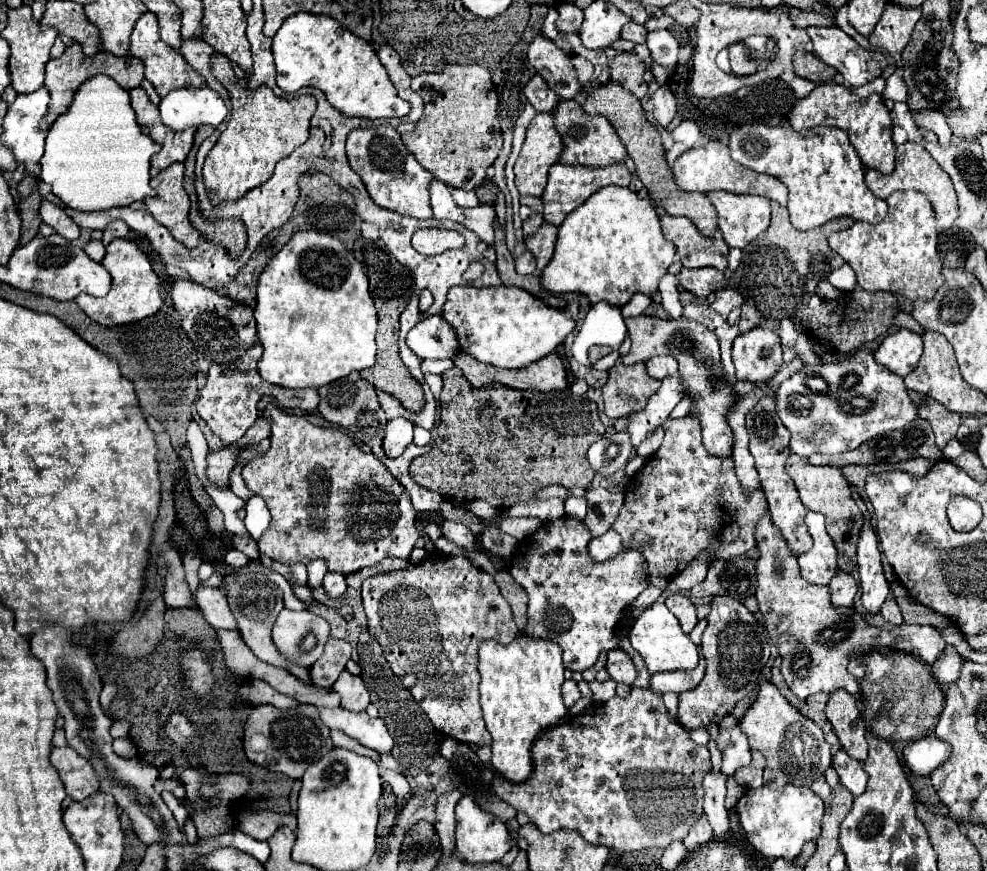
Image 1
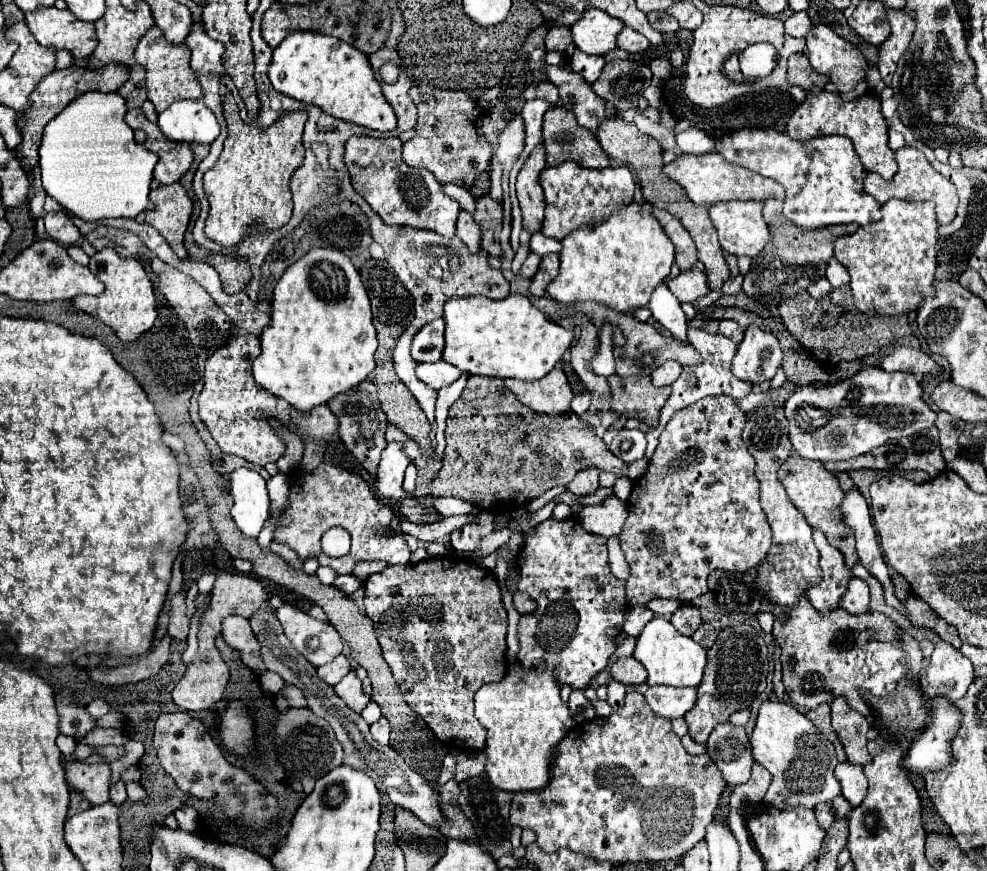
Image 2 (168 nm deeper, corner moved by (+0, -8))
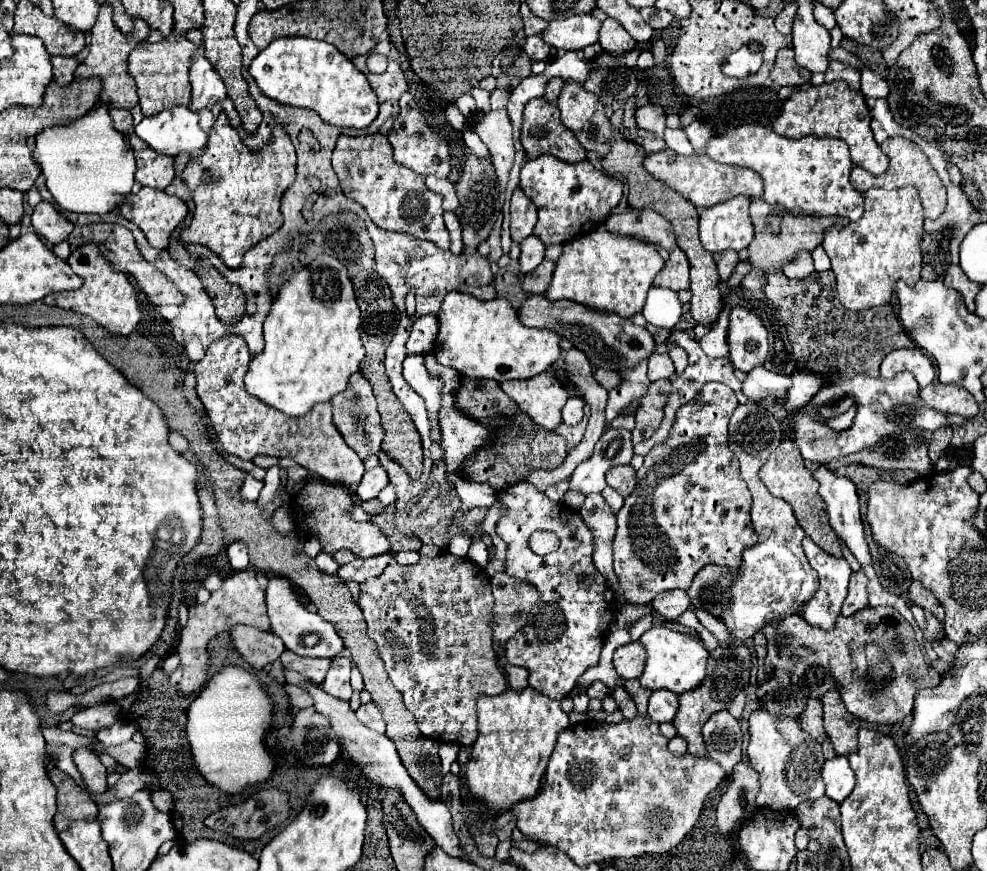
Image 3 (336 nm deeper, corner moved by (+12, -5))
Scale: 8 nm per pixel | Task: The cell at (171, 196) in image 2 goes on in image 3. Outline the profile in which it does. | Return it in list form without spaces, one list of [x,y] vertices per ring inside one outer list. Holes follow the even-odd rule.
[[[141,187],[141,191],[137,195],[129,195],[129,199],[119,207],[121,215],[129,221],[133,221],[147,237],[147,241],[155,247],[155,249],[167,249],[169,243],[169,235],[173,233],[173,229],[185,219],[187,215],[187,205],[183,199],[175,197],[175,195],[167,195],[161,189],[153,189],[153,187]]]

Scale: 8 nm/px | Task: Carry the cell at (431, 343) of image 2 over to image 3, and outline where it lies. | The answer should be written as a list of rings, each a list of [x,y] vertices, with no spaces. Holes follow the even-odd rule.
[[[423,315],[415,319],[409,341],[407,341],[407,353],[409,355],[427,355],[433,351],[437,335],[437,317],[435,315]]]

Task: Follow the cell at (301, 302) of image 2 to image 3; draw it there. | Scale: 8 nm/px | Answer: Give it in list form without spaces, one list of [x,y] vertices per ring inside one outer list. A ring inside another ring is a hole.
[[[327,253],[319,255],[305,269],[291,275],[273,299],[271,311],[263,323],[265,349],[259,355],[251,357],[243,379],[245,389],[263,403],[283,411],[285,415],[299,417],[309,413],[313,405],[329,401],[333,395],[345,391],[349,377],[359,371],[359,363],[365,357],[359,323],[361,313],[345,265]]]

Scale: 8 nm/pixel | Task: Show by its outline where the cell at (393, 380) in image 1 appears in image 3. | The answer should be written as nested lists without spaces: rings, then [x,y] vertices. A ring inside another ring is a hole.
[[[365,357],[361,361],[361,373],[363,377],[371,383],[373,387],[373,393],[377,397],[377,403],[379,403],[379,415],[381,415],[381,427],[385,431],[385,437],[383,437],[383,449],[397,461],[405,467],[405,471],[413,477],[413,479],[419,479],[421,475],[421,463],[423,463],[423,449],[421,449],[421,437],[419,437],[419,431],[415,429],[413,421],[409,419],[409,413],[401,407],[401,401],[397,399],[397,395],[393,393],[391,385],[389,385],[389,379],[385,375],[385,367],[383,367],[383,359],[375,359],[375,357]]]

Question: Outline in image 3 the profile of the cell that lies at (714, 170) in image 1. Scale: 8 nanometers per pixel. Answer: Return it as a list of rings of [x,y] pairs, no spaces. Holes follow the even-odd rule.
[[[671,149],[649,153],[645,159],[645,169],[665,181],[669,187],[679,191],[687,201],[691,201],[695,207],[709,207],[723,203],[735,195],[745,195],[749,199],[759,199],[763,197],[763,179],[753,173],[753,169],[743,169],[743,167],[733,167],[733,165],[723,165],[713,161],[709,155],[691,155],[683,157],[673,153]]]

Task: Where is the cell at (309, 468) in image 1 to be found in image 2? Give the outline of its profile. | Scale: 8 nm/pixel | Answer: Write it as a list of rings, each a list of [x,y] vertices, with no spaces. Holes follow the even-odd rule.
[[[323,458],[323,462],[319,464],[317,470],[313,470],[307,476],[293,476],[291,478],[291,494],[289,494],[289,504],[285,508],[285,512],[277,518],[277,530],[275,530],[275,540],[287,544],[289,548],[293,548],[301,560],[305,560],[307,556],[315,554],[319,558],[321,566],[331,566],[337,574],[351,574],[353,566],[361,560],[383,560],[387,564],[407,564],[409,562],[409,546],[405,542],[405,534],[399,528],[397,516],[393,512],[393,508],[385,502],[381,502],[375,494],[373,494],[373,486],[363,480],[361,474],[357,474],[355,470],[349,470],[347,466],[341,466],[335,458]],[[333,526],[341,526],[345,530],[349,530],[353,544],[351,544],[351,552],[347,556],[341,558],[331,558],[327,554],[323,554],[321,550],[321,536],[323,532],[327,532]]]

